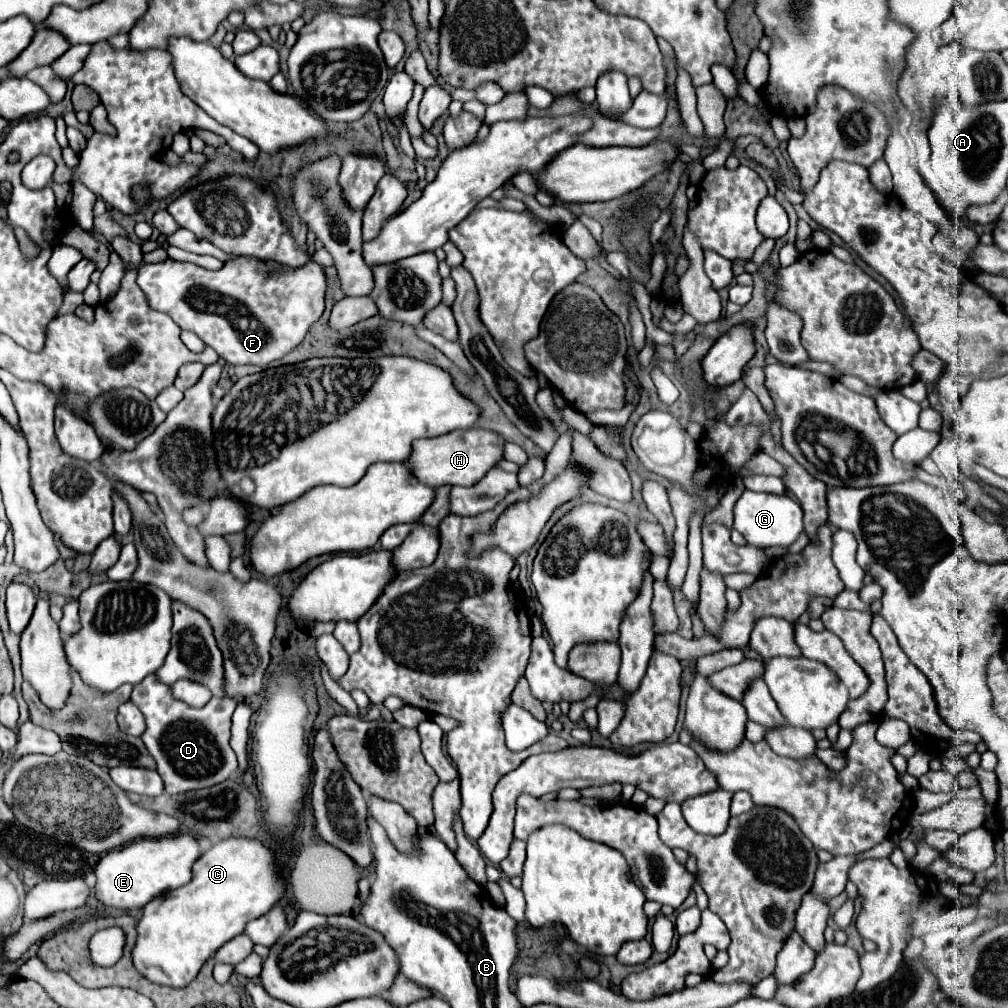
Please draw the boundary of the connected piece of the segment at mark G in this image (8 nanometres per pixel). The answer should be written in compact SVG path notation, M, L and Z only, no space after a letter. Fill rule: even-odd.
M744 490L744 494L738 498L734 506L734 530L742 532L748 544L758 548L770 548L770 546L792 546L800 532L804 530L802 522L802 508L798 502L794 502L790 496L782 494L766 494L766 492L752 492Z

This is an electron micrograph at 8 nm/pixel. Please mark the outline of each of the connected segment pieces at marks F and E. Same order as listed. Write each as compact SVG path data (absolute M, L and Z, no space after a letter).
M236 256L216 272L170 258L158 264L142 264L138 272L138 286L144 290L146 300L154 310L168 314L182 330L198 334L228 364L256 366L268 366L270 362L286 356L304 340L310 326L318 322L324 312L324 296L328 290L326 274L316 262L308 262L300 268L288 268L278 262L258 260L254 256Z
M190 834L164 838L142 838L120 850L108 852L96 866L96 896L104 906L132 910L144 908L164 890L184 886L192 880L192 864L200 858L200 844Z

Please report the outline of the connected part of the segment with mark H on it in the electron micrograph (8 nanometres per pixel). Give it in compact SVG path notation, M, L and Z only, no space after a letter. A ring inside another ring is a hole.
M482 428L452 430L452 432L436 436L436 438L416 440L414 452L406 462L412 466L416 478L424 480L432 488L438 488L444 484L472 486L480 478L484 478L484 474L490 468L498 466L498 462L502 460L502 454L504 454L504 444L506 444L506 440L492 430L482 430Z

